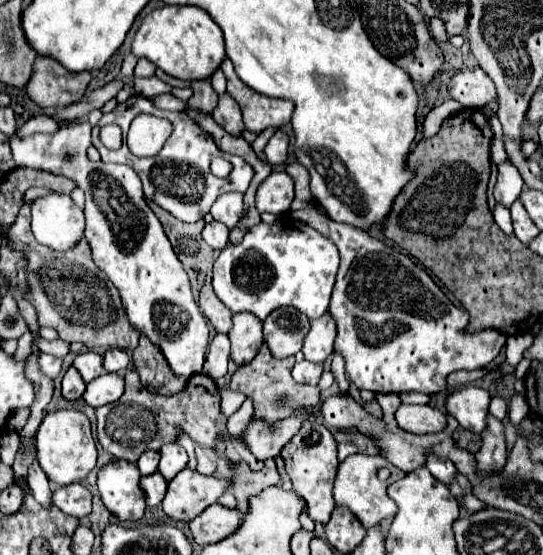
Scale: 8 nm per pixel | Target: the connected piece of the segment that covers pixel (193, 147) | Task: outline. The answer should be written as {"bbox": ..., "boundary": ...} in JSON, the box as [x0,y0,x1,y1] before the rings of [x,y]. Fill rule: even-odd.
{"bbox":[93,95,253,223],"boundary":[[[133,95],[129,97],[125,103],[119,103],[111,113],[103,115],[101,121],[93,127],[93,145],[97,147],[97,151],[101,153],[101,161],[103,163],[123,163],[123,165],[129,165],[135,169],[135,173],[141,177],[143,181],[143,193],[147,199],[151,199],[153,203],[161,205],[165,211],[169,211],[171,215],[175,215],[179,221],[185,221],[185,223],[195,223],[199,219],[203,219],[203,215],[209,213],[211,205],[215,203],[215,199],[223,193],[229,193],[229,191],[239,191],[239,193],[245,193],[247,187],[249,187],[249,181],[253,177],[253,169],[249,163],[245,163],[239,155],[231,155],[231,153],[223,153],[215,141],[211,141],[211,135],[207,135],[207,131],[199,129],[199,125],[195,125],[195,119],[189,117],[187,111],[179,111],[179,113],[173,113],[173,111],[161,111],[157,109],[147,97],[141,97],[141,95]],[[139,113],[149,113],[149,115],[155,115],[155,117],[165,117],[171,121],[173,125],[173,133],[169,137],[169,141],[163,145],[163,149],[153,155],[153,157],[135,157],[127,145],[123,143],[121,149],[117,151],[111,151],[107,149],[105,145],[101,145],[99,141],[99,129],[107,123],[117,123],[121,129],[123,129],[123,137],[127,135],[127,129],[131,125],[131,121],[139,115]],[[213,157],[225,157],[233,163],[233,171],[225,177],[225,179],[219,179],[219,177],[213,177],[209,165],[211,165],[211,159]]]}

